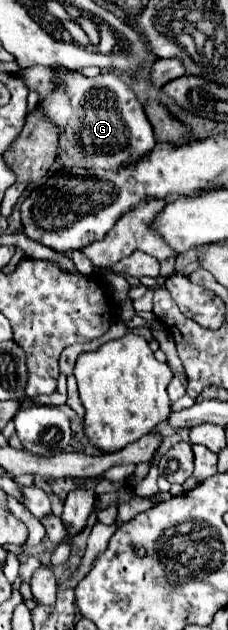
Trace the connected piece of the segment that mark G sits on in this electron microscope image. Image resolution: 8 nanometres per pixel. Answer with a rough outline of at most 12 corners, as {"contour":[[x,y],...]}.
{"contour":[[115,74],[19,76],[61,128],[63,168],[151,152],[153,126]]}

